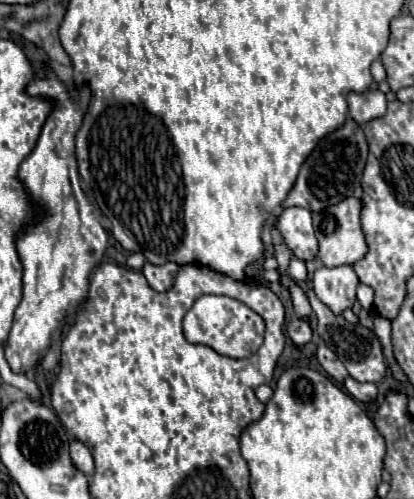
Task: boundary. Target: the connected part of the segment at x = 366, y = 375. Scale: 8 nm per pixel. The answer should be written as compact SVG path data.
M313 290L307 292L307 298L309 298L311 308L313 308L313 314L317 318L317 334L321 336L321 340L325 342L325 346L331 348L333 354L343 362L343 366L347 368L349 376L355 378L357 382L373 382L373 384L379 384L385 378L385 372L387 372L379 338L371 330L367 330L365 326L361 326L361 324L355 326L355 324L347 322L343 316L331 314L331 310L327 310L327 306L323 306L323 302L319 302L315 298Z

